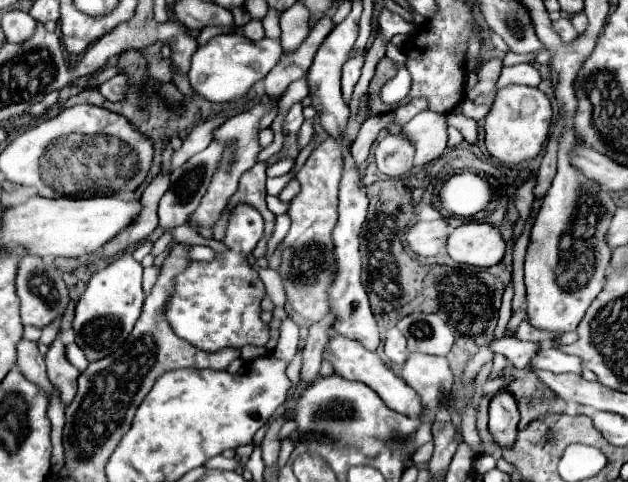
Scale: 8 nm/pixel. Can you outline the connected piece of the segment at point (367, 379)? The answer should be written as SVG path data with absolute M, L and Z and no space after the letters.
M332 337L326 351L324 351L324 359L328 359L332 363L336 375L340 375L344 379L350 379L350 381L362 381L368 387L372 387L390 409L394 409L394 411L398 411L402 415L410 415L410 417L420 417L422 415L424 407L422 407L416 391L412 387L408 387L404 379L396 377L390 371L390 367L384 365L382 359L376 353L364 349L358 341L346 339L346 337Z

